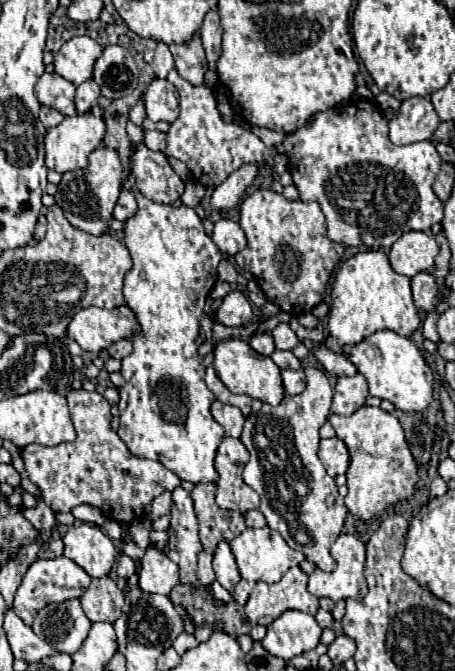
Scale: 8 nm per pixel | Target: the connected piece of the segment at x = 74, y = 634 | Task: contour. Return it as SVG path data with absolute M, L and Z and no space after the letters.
M72 598L62 604L46 606L34 618L32 630L56 650L74 654L88 636L92 622L80 608L80 600Z

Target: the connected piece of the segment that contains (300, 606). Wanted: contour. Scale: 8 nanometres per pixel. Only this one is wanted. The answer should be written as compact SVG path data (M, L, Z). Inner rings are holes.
M292 566L280 582L258 582L244 606L250 624L270 626L286 610L302 610L308 614L316 614L318 598L312 596L306 586L308 574L302 572L300 566Z

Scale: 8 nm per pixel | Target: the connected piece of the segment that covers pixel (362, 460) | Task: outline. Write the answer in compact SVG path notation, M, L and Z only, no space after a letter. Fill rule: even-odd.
M362 406L350 416L332 414L328 422L350 452L350 466L346 472L346 508L350 514L360 520L368 520L372 516L380 516L386 506L412 496L414 484L418 482L418 468L404 440L404 430L392 414L382 408Z

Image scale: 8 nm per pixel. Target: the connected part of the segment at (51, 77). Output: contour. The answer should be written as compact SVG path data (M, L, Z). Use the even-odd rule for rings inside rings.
M44 72L36 84L36 98L40 104L58 110L62 116L76 116L74 104L76 86L54 72Z

